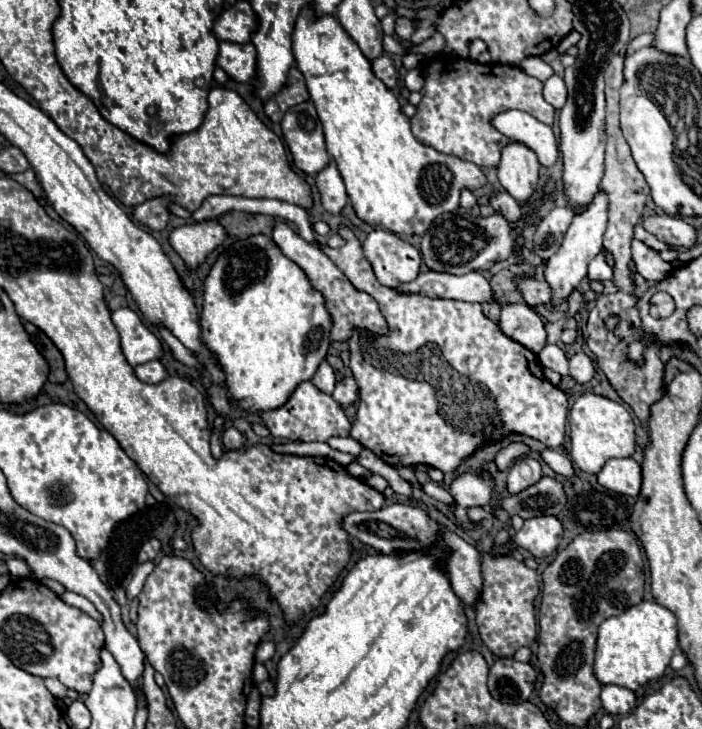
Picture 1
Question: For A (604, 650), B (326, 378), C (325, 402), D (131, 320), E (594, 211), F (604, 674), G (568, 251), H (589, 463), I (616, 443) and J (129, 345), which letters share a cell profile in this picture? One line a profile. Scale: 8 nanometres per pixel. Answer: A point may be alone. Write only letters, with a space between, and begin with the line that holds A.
A F
B
C
D J
E G
H I

